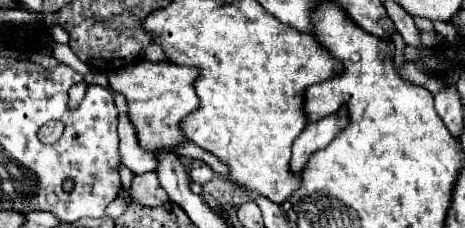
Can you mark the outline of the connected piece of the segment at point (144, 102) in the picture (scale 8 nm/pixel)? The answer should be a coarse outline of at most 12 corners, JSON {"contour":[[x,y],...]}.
{"contour":[[138,61],[110,85],[126,95],[146,151],[186,143],[196,67]]}

